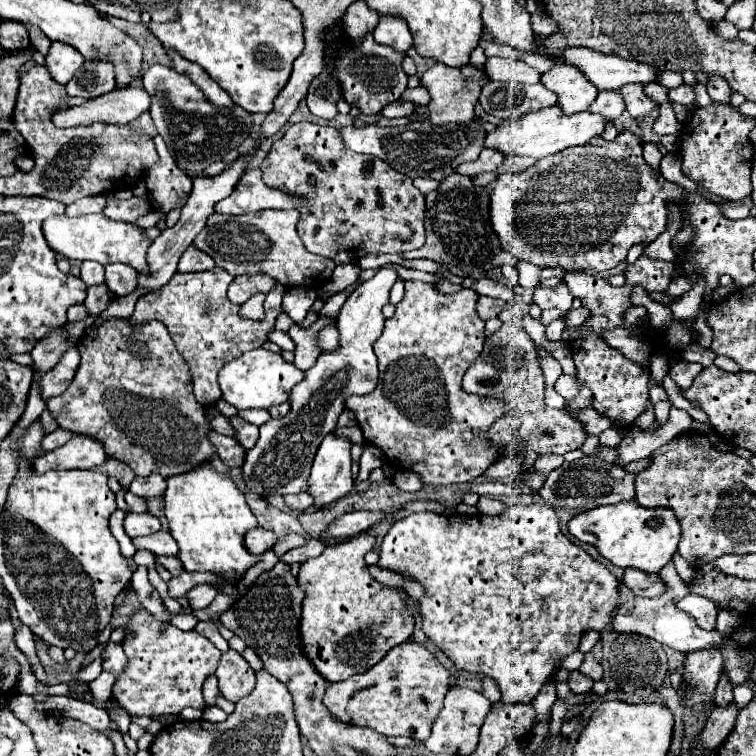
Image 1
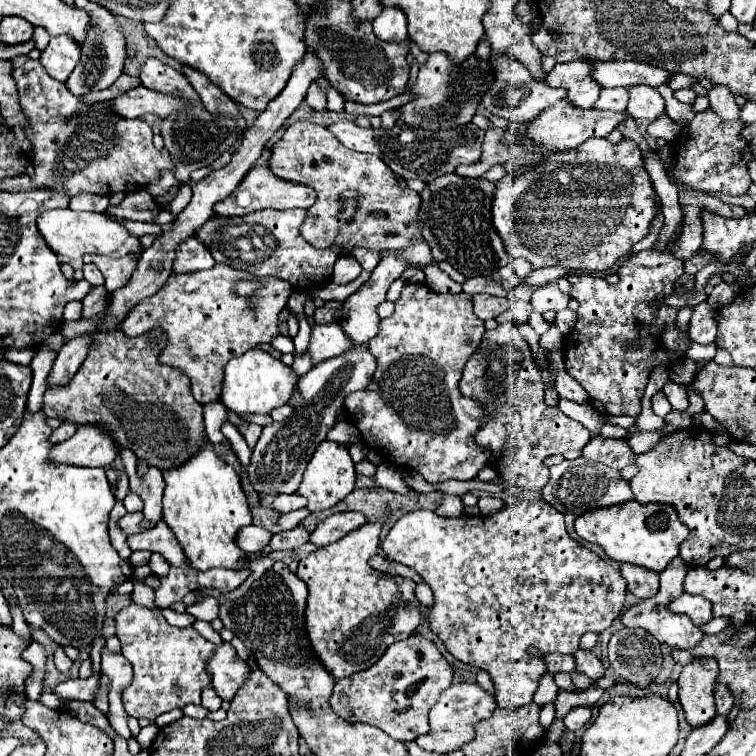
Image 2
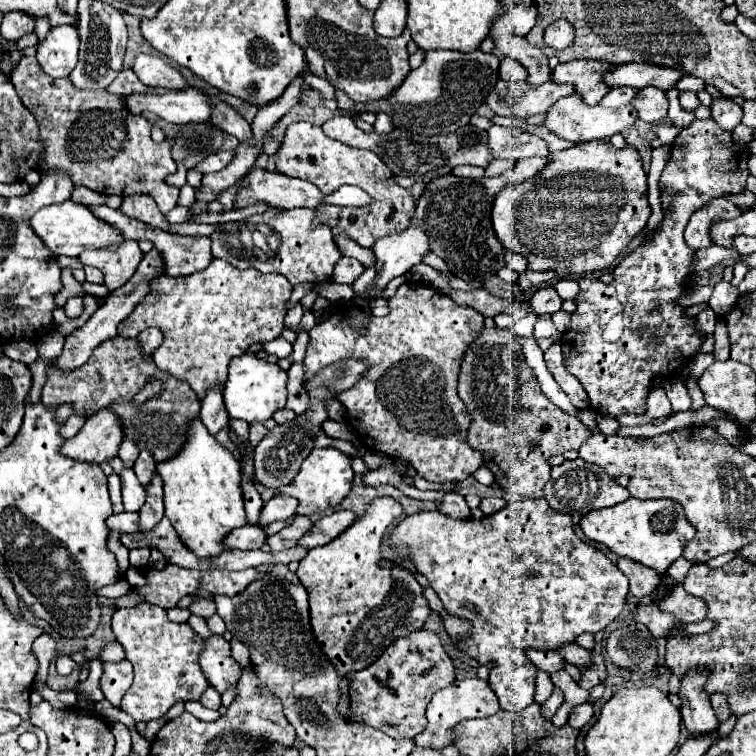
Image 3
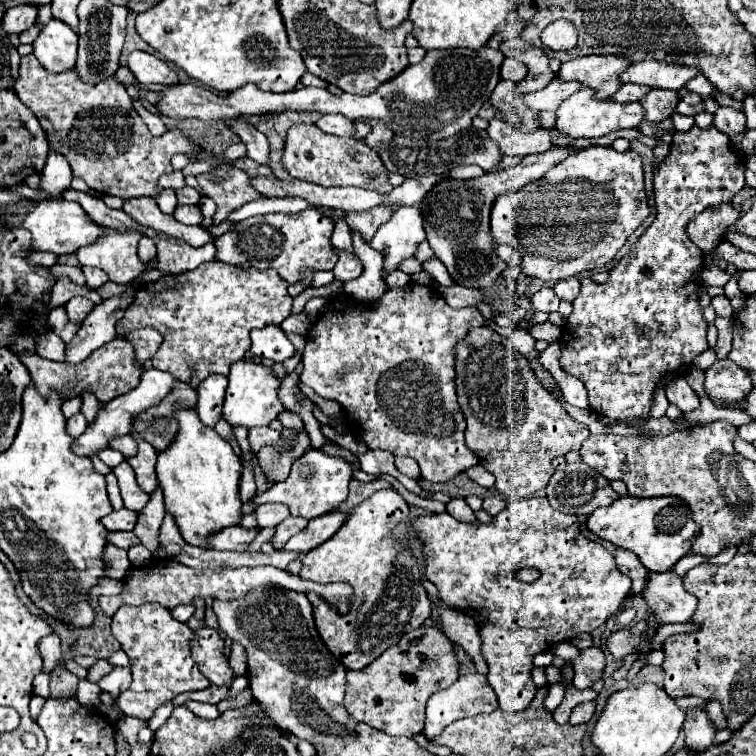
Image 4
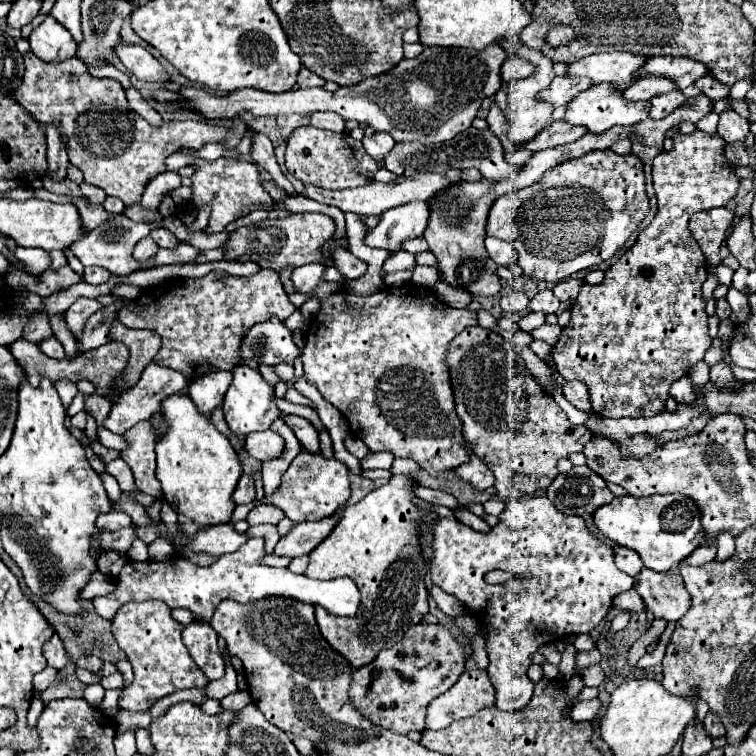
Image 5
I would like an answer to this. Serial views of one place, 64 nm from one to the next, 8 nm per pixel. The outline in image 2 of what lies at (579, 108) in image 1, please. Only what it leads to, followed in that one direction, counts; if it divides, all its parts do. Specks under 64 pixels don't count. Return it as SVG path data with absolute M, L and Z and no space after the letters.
M588 60L556 64L554 70L546 76L546 84L554 88L566 88L566 100L578 108L592 108L602 92L596 80L592 80L592 64L588 64Z

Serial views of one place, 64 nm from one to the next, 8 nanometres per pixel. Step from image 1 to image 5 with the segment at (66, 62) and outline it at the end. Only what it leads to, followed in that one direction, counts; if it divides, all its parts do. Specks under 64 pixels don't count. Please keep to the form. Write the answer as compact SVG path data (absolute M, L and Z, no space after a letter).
M48 16L40 26L36 26L28 36L32 52L46 62L60 62L76 56L76 42L70 32Z

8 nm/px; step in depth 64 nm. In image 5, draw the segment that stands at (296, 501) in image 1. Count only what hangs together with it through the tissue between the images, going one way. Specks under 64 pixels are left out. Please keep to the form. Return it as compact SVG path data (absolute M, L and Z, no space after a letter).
M260 504L260 506L254 506L254 508L248 512L246 522L248 522L250 526L256 526L256 524L278 524L282 518L284 518L284 512L282 512L278 506Z

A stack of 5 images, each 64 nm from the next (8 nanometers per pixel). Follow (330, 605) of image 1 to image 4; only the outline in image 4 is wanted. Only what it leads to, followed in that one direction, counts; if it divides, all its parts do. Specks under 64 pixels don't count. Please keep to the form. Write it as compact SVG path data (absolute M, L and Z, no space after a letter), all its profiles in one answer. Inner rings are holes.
M390 486L378 490L348 514L348 520L332 538L302 556L302 578L322 584L350 582L354 588L352 610L346 616L338 614L320 598L310 596L316 628L324 644L348 670L368 666L372 656L380 656L388 646L396 644L398 634L404 634L404 626L408 632L412 626L418 628L424 624L430 616L430 600L422 586L422 566L416 562L412 552L392 536L392 530L408 518L408 512L410 506L396 488ZM400 600L412 600L412 606ZM416 600L420 600L420 612L416 610Z

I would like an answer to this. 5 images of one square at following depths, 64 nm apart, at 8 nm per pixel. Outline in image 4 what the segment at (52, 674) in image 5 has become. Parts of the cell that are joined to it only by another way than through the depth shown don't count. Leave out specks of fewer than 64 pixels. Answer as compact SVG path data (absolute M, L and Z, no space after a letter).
M40 672L40 674L34 678L34 694L42 696L42 698L48 698L48 696L50 696L48 684L50 684L50 672Z

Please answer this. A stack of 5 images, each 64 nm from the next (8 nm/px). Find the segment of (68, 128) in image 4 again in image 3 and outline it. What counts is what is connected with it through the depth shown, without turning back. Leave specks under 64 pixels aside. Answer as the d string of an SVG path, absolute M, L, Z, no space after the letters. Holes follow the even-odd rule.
M34 56L20 60L12 72L12 80L20 100L36 116L40 126L40 140L46 148L40 166L42 174L48 168L62 168L70 174L74 186L86 186L100 194L148 194L156 200L162 214L168 214L176 206L178 188L164 184L164 176L176 172L172 140L154 142L148 120L126 108L126 96L108 90L80 90L70 84L70 78L50 78L42 72ZM72 112L82 114L76 114L76 120L72 120Z

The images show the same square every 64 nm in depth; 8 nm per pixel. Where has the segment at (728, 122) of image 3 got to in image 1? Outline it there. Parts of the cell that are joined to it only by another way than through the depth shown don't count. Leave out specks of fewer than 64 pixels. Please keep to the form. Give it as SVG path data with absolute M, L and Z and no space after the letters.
M708 76L708 94L716 104L730 104L730 86L722 76Z

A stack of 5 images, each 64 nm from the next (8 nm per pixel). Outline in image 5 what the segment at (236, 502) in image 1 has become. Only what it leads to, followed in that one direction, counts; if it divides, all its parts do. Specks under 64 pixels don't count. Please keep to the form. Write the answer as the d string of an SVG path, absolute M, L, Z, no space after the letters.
M178 392L178 394L168 396L160 404L160 412L162 412L162 418L166 422L166 430L156 440L156 476L162 484L164 498L178 512L178 522L182 524L184 532L188 536L192 536L202 526L228 522L232 516L232 510L234 510L232 492L242 476L242 466L240 466L236 450L232 448L228 438L216 430L212 420L208 416L204 416L202 412L198 412L196 404L190 400L188 394Z

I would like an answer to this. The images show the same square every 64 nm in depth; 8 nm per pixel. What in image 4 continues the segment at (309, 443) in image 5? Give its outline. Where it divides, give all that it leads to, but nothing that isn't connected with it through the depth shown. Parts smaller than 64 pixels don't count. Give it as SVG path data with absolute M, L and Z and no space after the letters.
M284 410L284 412L278 416L278 420L280 420L286 428L292 428L292 430L296 430L296 432L302 432L302 430L304 430L304 422L302 422L302 418L300 418L296 412Z

